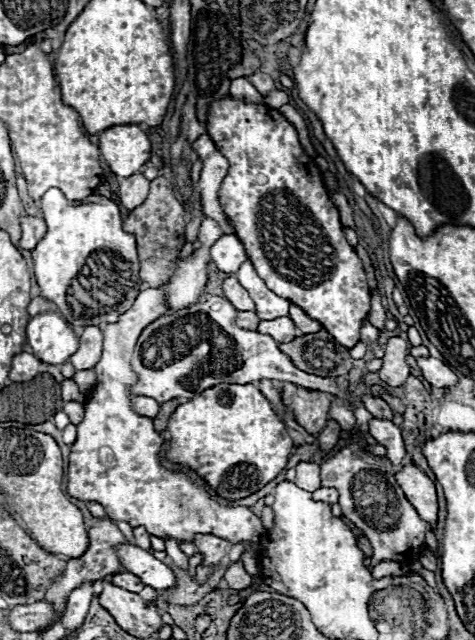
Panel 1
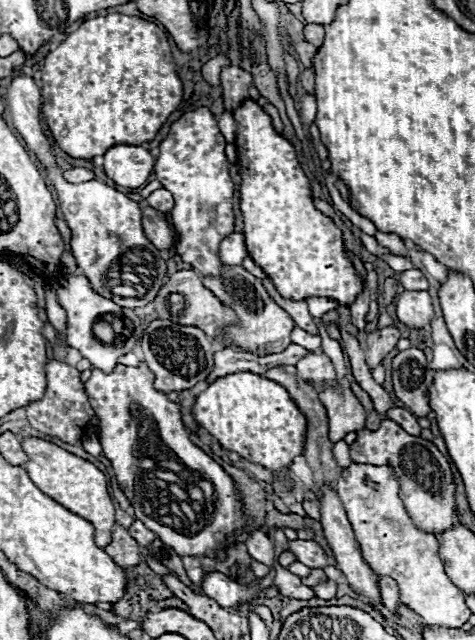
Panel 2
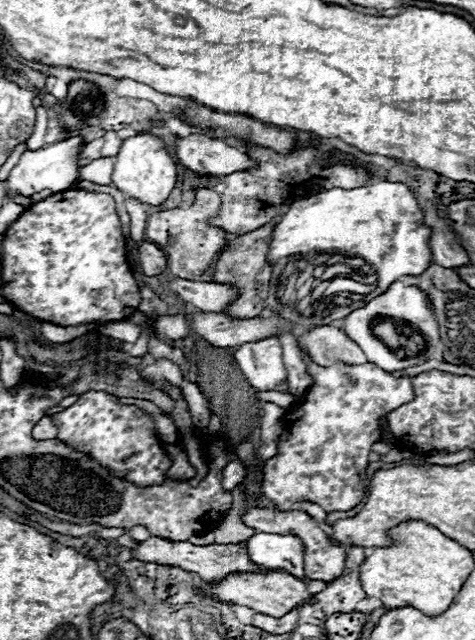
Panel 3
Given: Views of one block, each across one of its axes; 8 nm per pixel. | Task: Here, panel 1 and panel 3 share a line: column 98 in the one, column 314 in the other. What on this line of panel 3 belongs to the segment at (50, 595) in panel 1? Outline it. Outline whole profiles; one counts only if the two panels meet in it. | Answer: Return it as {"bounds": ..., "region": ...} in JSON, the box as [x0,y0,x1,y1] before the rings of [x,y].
{"bounds":[242,508,346,582],"region":[[[252,508],[242,516],[244,524],[260,530],[260,532],[278,532],[278,534],[294,534],[304,542],[304,572],[310,580],[322,580],[322,582],[332,582],[336,576],[340,576],[342,568],[344,568],[344,558],[346,558],[346,550],[332,542],[330,536],[318,526],[318,522],[308,516],[306,512],[294,510],[294,512],[278,512],[276,508]]]}

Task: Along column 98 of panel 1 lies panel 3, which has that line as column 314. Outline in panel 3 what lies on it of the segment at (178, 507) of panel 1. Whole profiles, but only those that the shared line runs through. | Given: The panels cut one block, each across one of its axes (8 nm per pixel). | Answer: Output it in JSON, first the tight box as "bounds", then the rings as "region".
{"bounds":[262,346,414,512],"region":[[[298,346],[298,348],[300,348],[300,352],[302,352],[302,358],[304,358],[306,368],[308,368],[308,372],[312,374],[312,380],[314,380],[314,382],[312,382],[312,388],[308,390],[308,394],[304,394],[302,402],[286,410],[286,416],[284,416],[284,420],[288,422],[288,424],[286,424],[286,432],[278,438],[278,454],[276,454],[274,458],[270,458],[270,460],[266,462],[266,466],[264,466],[262,494],[264,494],[270,502],[274,502],[278,510],[284,510],[284,512],[286,512],[286,510],[296,510],[296,508],[298,508],[296,504],[302,504],[302,502],[314,502],[314,504],[322,506],[326,512],[350,510],[350,508],[354,508],[356,504],[360,504],[360,502],[364,500],[366,492],[368,492],[368,486],[366,486],[366,470],[368,470],[368,464],[370,464],[372,444],[378,442],[378,440],[382,438],[382,420],[386,420],[388,412],[396,410],[396,408],[402,406],[402,404],[412,402],[412,400],[414,400],[414,388],[412,388],[412,382],[410,382],[408,376],[400,376],[400,378],[396,378],[396,376],[392,376],[392,374],[382,372],[376,364],[366,362],[366,364],[354,364],[354,366],[350,366],[350,364],[338,362],[338,364],[334,364],[334,366],[320,366],[320,364],[316,364],[316,362],[310,358],[310,354],[308,354],[306,348],[302,348],[302,346]]]}

